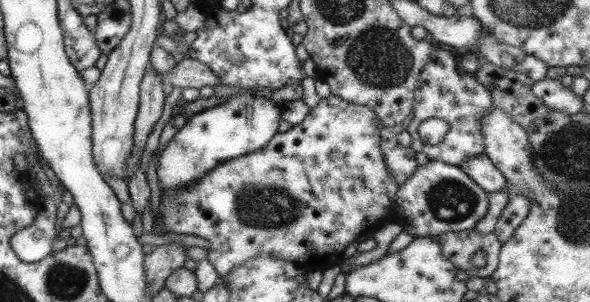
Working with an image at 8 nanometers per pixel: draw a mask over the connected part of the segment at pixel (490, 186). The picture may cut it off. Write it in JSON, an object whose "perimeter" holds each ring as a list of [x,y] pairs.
{"perimeter":[[[474,155],[457,164],[484,192],[500,191],[506,184],[501,172],[484,155]]]}

